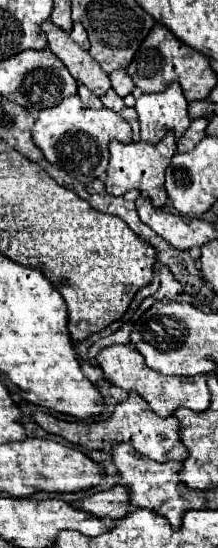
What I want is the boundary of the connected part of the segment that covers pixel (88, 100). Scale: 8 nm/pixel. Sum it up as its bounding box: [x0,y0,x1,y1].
[77,83,103,109]

